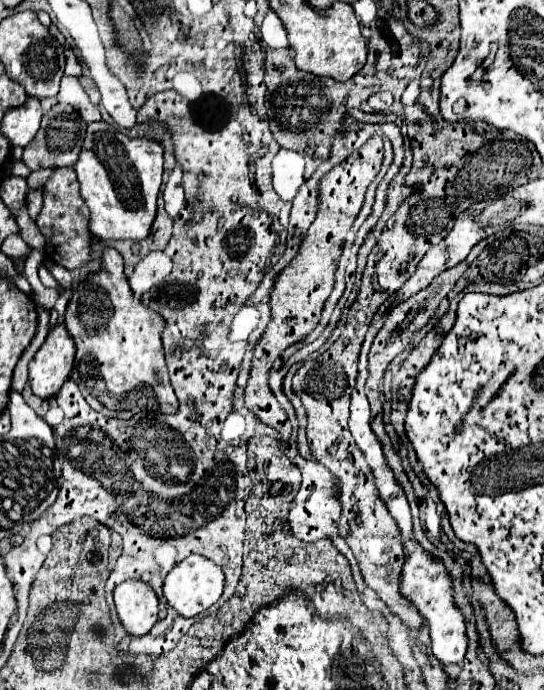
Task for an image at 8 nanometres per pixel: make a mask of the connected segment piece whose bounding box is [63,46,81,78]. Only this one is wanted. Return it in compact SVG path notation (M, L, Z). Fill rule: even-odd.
M63 46L63 48L65 48L65 56L67 56L65 74L67 74L67 76L75 76L75 78L79 78L79 76L81 76L81 66L79 66L79 62L77 62L77 58L75 58L75 54L73 54L73 50L67 48L67 46Z

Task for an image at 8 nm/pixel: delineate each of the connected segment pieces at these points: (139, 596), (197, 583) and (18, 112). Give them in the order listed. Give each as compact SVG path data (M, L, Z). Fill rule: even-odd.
M143 578L125 580L115 588L115 606L127 634L143 636L157 622L159 600L155 590Z
M189 556L183 562L179 562L165 578L163 584L163 594L167 598L167 602L185 618L193 618L201 612L205 612L207 608L211 608L223 594L225 588L225 574L223 570L211 562L205 556Z
M29 98L21 108L9 110L3 118L3 134L9 138L13 146L25 148L31 138L35 138L39 130L39 122L43 116L41 102L37 98Z

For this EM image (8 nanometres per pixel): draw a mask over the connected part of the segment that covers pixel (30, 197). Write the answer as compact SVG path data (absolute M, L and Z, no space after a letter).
M29 188L25 198L27 198L27 212L29 212L31 220L37 220L39 212L43 208L43 188L37 188L37 190Z

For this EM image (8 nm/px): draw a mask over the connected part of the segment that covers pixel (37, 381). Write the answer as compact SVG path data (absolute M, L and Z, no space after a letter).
M55 326L29 364L29 386L35 396L49 400L57 396L69 378L75 358L75 344L65 326Z

